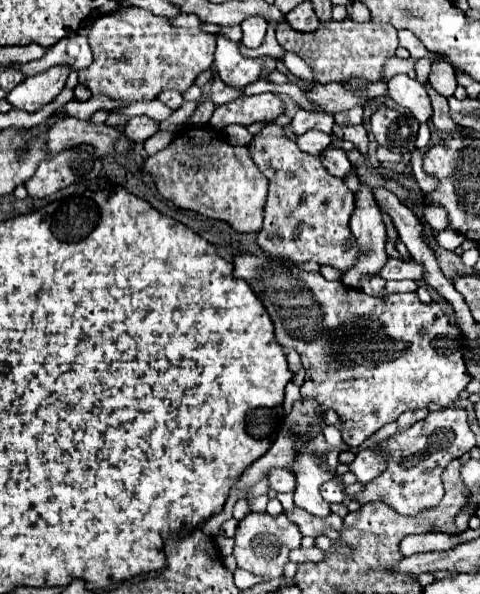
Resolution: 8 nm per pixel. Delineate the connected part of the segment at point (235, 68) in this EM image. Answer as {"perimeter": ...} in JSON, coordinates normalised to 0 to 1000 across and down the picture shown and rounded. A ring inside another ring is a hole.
{"perimeter":[[[469,62],[452,66],[444,109],[452,116],[452,126],[481,146],[510,146],[544,133],[548,106],[552,106],[548,96],[535,96],[535,99],[506,96],[498,86],[498,72],[477,69]]]}

